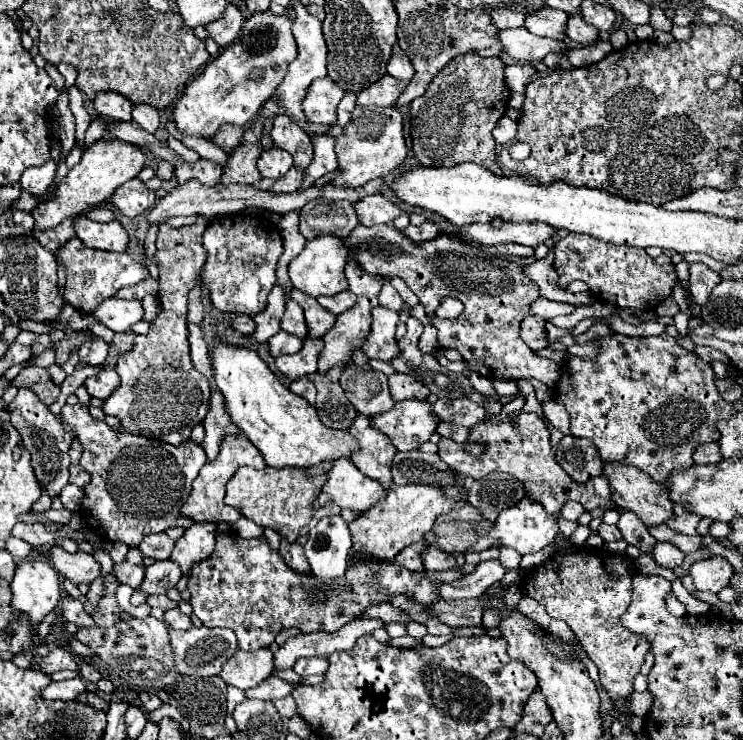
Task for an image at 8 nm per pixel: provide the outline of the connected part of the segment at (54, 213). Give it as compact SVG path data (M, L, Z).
M118 138L112 140L98 140L92 146L88 146L82 154L82 160L68 172L64 182L56 188L56 196L48 202L42 202L32 214L36 218L36 226L46 230L58 226L64 218L70 218L74 214L82 214L88 210L88 206L98 206L106 202L122 182L128 182L130 178L136 178L140 170L146 166L148 154L142 146L136 146L132 142L124 142Z

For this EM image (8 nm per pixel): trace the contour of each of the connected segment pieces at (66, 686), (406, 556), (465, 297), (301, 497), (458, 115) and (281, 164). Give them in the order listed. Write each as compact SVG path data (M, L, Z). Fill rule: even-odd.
M74 678L74 680L66 680L66 682L52 682L46 692L44 698L48 700L76 700L78 694L88 692L86 684L82 678Z
M418 542L418 544L414 544L414 546L408 546L406 550L402 550L402 552L398 554L396 562L398 562L400 566L406 566L408 570L418 572L418 570L422 570L422 568L424 568L422 552L424 552L424 550L428 550L428 546L430 546L430 544L426 544L426 542Z
M358 224L344 244L358 248L358 262L362 262L366 272L382 274L384 278L402 278L438 328L438 344L458 350L478 374L490 376L490 380L536 378L550 388L558 384L560 365L538 356L519 335L520 322L532 314L530 306L540 298L538 286L530 282L522 264L490 256L478 246L468 246L460 254L438 250L434 242L412 242L398 228L386 224L370 228ZM446 296L458 298L464 304L464 312L458 318L434 316L440 300Z
M242 466L226 484L228 506L236 506L242 510L242 516L254 520L258 526L268 526L284 534L290 542L294 542L300 534L308 534L324 516L340 514L340 508L330 502L324 508L314 508L314 500L320 494L328 472L320 476L308 476L306 468L300 466L284 466L284 468L266 468L254 470L252 466Z
M470 50L452 58L430 82L426 94L410 104L414 154L422 166L450 168L462 162L474 162L494 174L502 174L492 130L506 114L510 98L504 68L506 64L500 58L482 58L476 50Z
M274 148L274 150L266 150L260 154L258 160L258 170L262 174L262 178L282 178L286 174L286 170L294 164L292 154L288 154L286 150Z

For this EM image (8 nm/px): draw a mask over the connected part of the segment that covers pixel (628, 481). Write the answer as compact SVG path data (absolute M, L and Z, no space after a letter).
M606 462L604 464L604 476L610 482L610 490L612 490L612 500L616 502L616 506L622 506L624 510L632 510L634 514L638 514L638 518L646 524L646 526L660 526L674 516L674 504L668 498L668 488L652 482L642 470L634 468L634 466L622 466L618 462Z

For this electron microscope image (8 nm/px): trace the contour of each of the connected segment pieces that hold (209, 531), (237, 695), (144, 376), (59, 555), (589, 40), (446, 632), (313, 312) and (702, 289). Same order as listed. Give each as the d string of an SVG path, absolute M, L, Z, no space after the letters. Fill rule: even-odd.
M196 522L190 528L186 528L184 536L180 540L176 540L174 552L172 552L172 560L176 560L182 566L182 572L186 574L188 568L196 562L202 562L204 558L208 558L214 550L214 542L216 542L216 528L218 524L214 522Z
M228 685L227 686L227 714L232 715L234 712L234 709L237 704L242 702L245 699L245 693L242 690L239 690L238 688Z
M196 216L194 224L181 228L170 228L166 223L159 225L156 258L160 262L158 300L162 314L150 324L148 334L138 334L132 350L118 358L116 372L120 386L102 406L106 414L116 416L132 434L146 434L170 444L182 444L190 438L192 426L202 422L206 414L206 400L210 396L208 380L192 364L186 328L188 292L198 282L198 274L206 262L206 250L202 246L206 220L204 216Z
M54 546L50 552L50 564L58 570L60 576L66 576L66 578L74 580L76 584L94 582L102 574L100 562L92 554L80 552L80 550L70 554L70 552Z
M572 14L572 16L568 18L566 36L568 36L572 42L576 42L576 44L590 46L590 44L594 44L594 42L598 40L598 30L596 30L592 24L584 22L582 14Z
M434 618L426 622L426 628L428 628L428 634L432 634L432 636L450 636L450 634L454 634L454 628L450 628L444 622L434 620Z
M292 288L290 298L304 308L304 316L306 316L306 322L308 322L308 330L310 330L308 336L310 336L310 338L324 336L326 330L330 330L330 326L334 326L336 314L332 314L332 312L326 310L326 308L322 308L322 306L316 302L316 298L310 298L308 294L304 294L304 292L298 290L298 288Z
M690 264L690 292L694 304L704 306L710 298L712 288L720 282L722 282L720 274L710 270L706 264Z

